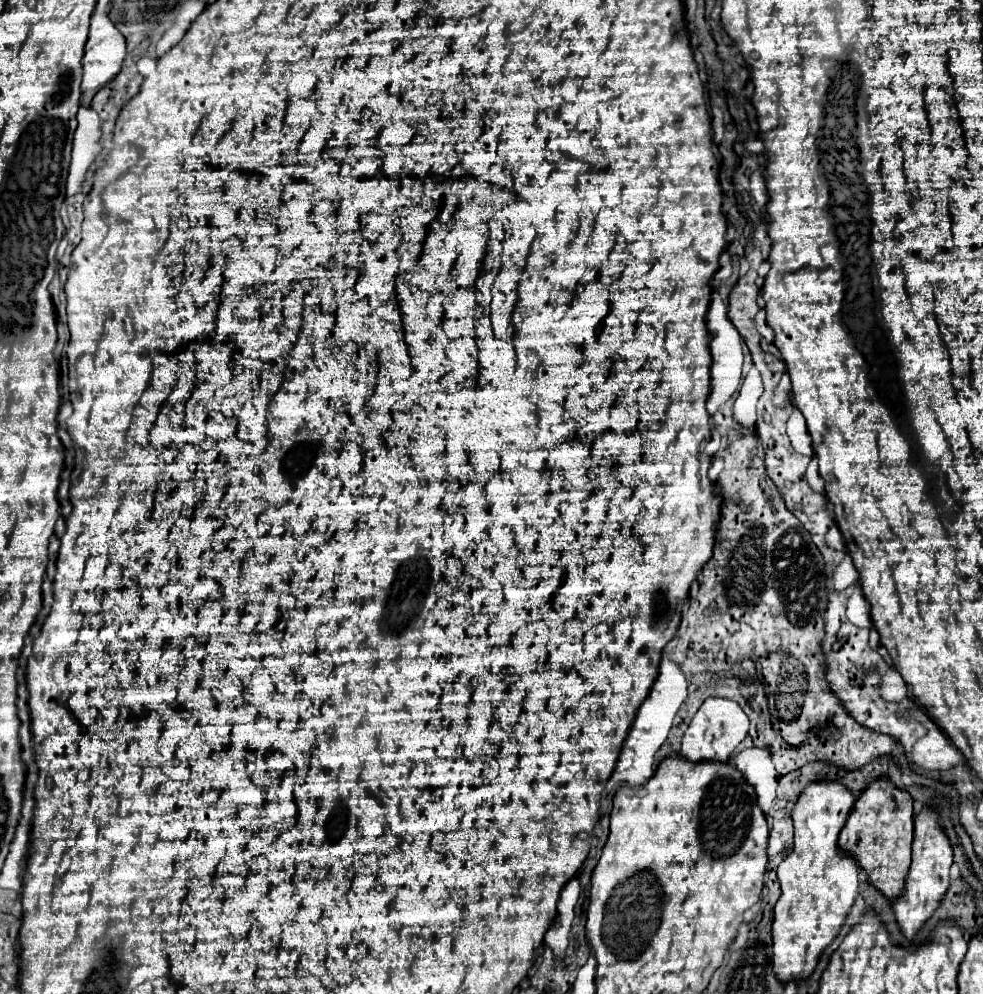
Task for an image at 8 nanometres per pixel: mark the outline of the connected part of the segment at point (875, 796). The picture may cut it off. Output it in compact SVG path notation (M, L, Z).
M889 778L869 782L869 788L855 800L853 810L839 834L841 848L855 856L859 866L867 870L869 882L877 886L889 900L903 890L911 864L913 840L913 798L907 790L897 788Z

